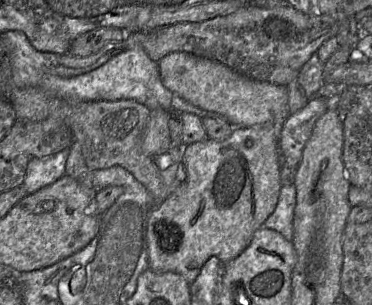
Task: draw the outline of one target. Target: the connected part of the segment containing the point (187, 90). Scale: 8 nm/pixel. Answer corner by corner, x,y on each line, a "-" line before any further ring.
174,52
158,63
163,85
192,105
225,118
234,127
283,125
290,115
286,86
257,81
228,66
186,52

